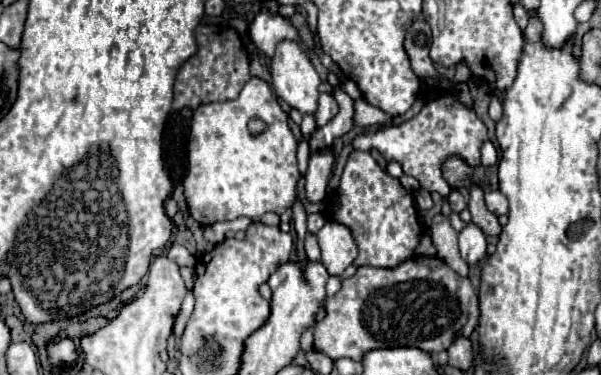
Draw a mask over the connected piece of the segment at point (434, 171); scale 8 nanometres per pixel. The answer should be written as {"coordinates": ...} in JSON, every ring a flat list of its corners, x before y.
{"coordinates":[[441,92,435,100,427,102,423,110,399,126,387,126,373,132,357,134,351,140,351,146,355,150,369,152,371,148,377,148,387,160,397,160,403,166,403,172,417,178,421,188,429,192,439,192,441,196,449,194,449,186,443,180,441,164,447,156,461,156,469,166,481,164,481,144,489,140,485,124,477,118,477,114,469,108,465,108,453,94]]}

